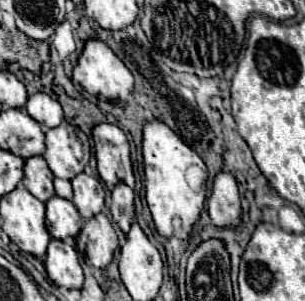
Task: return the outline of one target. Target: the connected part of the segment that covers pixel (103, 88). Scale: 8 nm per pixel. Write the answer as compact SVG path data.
M87 39L83 45L83 51L77 55L73 63L73 79L81 83L83 89L87 89L95 97L103 97L109 101L115 101L117 105L125 105L133 91L133 75L123 65L123 61L111 51L111 47L101 39Z

